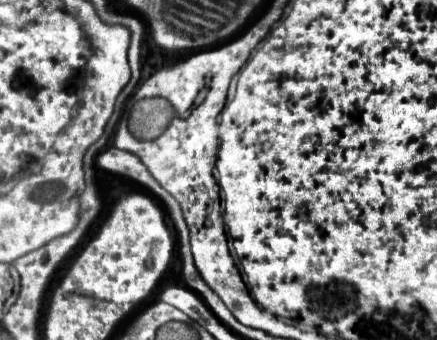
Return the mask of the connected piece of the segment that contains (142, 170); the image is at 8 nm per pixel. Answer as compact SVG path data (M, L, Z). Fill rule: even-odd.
M114 146L100 152L98 158L96 158L96 164L106 172L130 178L130 180L138 182L140 186L144 184L144 180L154 180L152 174L148 172L148 168L142 164L142 160L138 156L134 156L126 150L114 148Z

